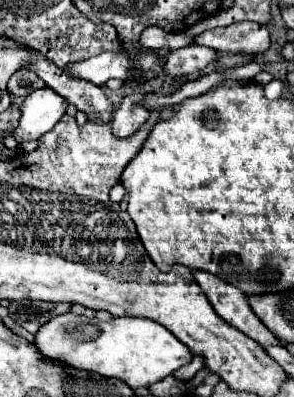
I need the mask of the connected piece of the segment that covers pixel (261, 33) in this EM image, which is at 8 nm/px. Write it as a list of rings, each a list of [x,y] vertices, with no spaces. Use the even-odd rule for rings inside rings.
[[[239,22],[227,28],[207,30],[195,38],[197,44],[209,46],[217,52],[259,54],[269,48],[269,30],[257,22]]]

